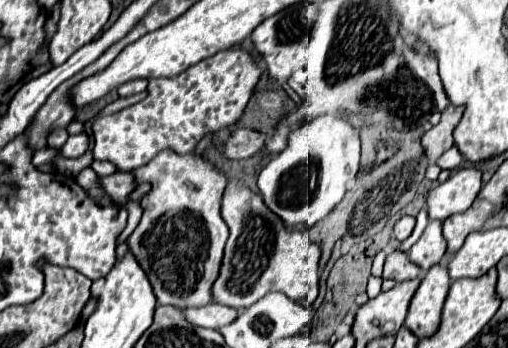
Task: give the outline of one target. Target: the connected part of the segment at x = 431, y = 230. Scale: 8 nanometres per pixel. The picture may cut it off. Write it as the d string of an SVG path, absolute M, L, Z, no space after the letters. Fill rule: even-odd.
M428 222L420 240L410 248L408 256L422 270L438 264L446 252L446 240L442 238L442 222Z

